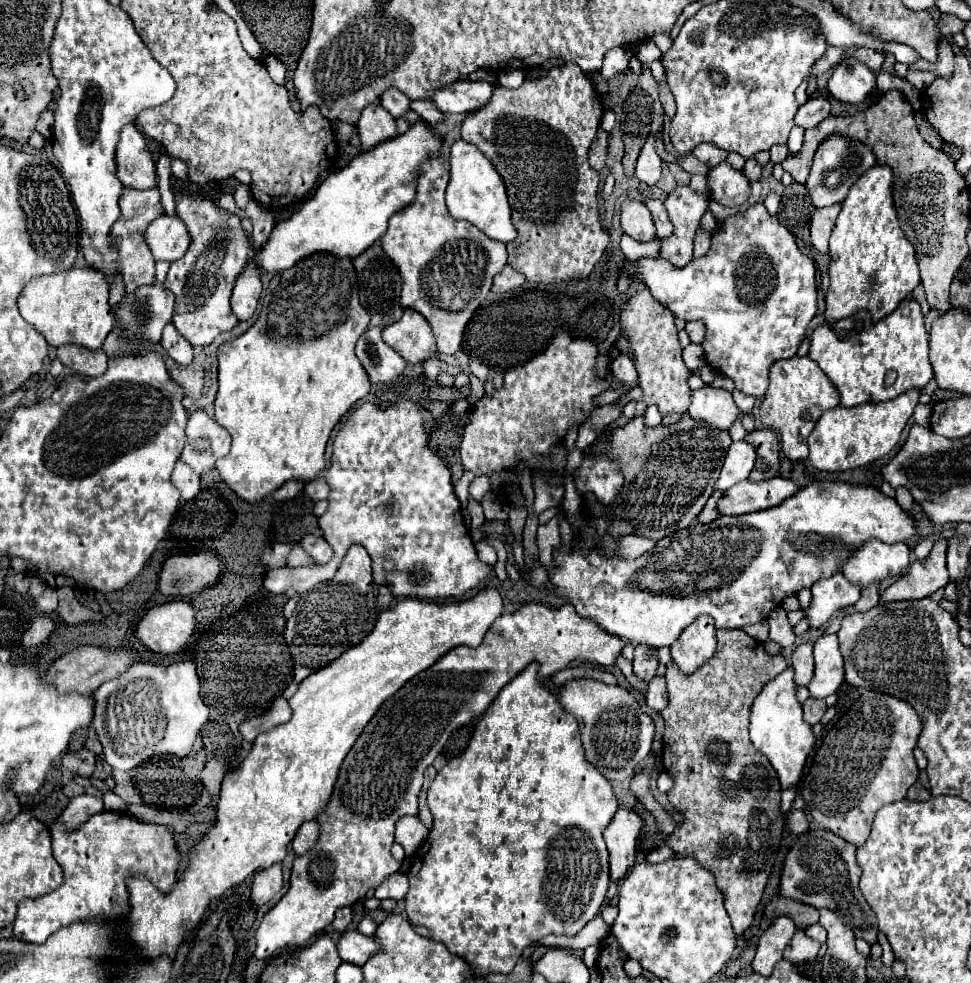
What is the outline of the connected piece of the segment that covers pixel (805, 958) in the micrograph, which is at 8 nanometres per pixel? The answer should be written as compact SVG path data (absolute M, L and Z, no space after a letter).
M796 930L796 934L792 936L790 944L784 950L784 958L792 960L794 964L812 962L812 960L816 960L818 950L820 950L820 944L816 940L806 936L804 930Z

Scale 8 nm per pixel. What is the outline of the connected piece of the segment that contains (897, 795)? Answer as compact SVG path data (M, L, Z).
M864 692L862 696L858 696L854 704L848 708L848 712L840 716L838 722L828 730L822 746L816 750L810 772L804 776L800 784L802 796L810 806L814 822L834 832L836 836L848 840L850 844L862 846L872 830L876 810L886 806L888 802L904 800L908 788L918 780L920 770L914 760L914 748L918 744L920 732L920 718L908 702L878 692Z

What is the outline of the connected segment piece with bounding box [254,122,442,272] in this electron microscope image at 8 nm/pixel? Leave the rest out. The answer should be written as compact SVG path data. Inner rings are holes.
M418 122L406 134L362 152L342 170L330 172L308 202L272 228L268 240L256 250L256 268L284 272L316 252L354 258L368 250L386 232L390 216L414 200L416 168L424 160L440 156L440 148L442 138L430 126L424 128L424 122Z

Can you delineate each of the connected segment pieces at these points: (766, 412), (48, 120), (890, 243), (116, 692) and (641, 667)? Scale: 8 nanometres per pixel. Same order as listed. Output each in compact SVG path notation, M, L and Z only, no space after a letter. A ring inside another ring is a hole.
M792 356L780 360L770 368L770 384L760 404L760 422L780 434L784 454L798 462L808 458L808 436L814 430L818 418L840 404L840 394L820 366L808 356Z
M48 110L48 112L44 112L44 116L40 116L38 132L40 132L46 140L50 140L50 138L52 138L52 126L54 126L54 114L52 114L52 110Z
M876 164L862 174L842 202L842 212L830 236L830 288L826 320L836 322L858 310L868 310L878 322L890 314L920 284L914 246L904 236L892 198L892 168Z
M190 660L170 666L132 664L124 674L96 688L92 726L102 742L104 758L114 770L132 770L154 754L188 756L200 728L208 722L208 706L200 696L200 680Z
M638 644L634 650L634 674L640 676L642 680L650 682L656 676L656 668L658 668L658 652L656 648L650 648L646 644Z

